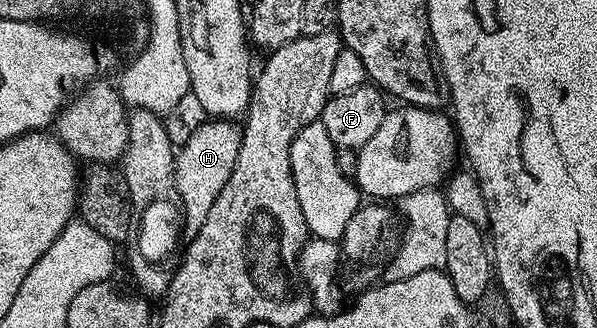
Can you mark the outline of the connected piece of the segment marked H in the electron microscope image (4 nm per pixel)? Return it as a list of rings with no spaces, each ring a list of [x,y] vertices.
[[[208,121],[190,136],[189,142],[180,146],[176,154],[173,179],[179,195],[177,199],[181,206],[182,221],[185,219],[179,231],[184,244],[197,237],[202,224],[208,218],[210,208],[216,202],[217,195],[229,181],[233,167],[236,166],[242,136],[232,125],[234,124],[229,121]]]

